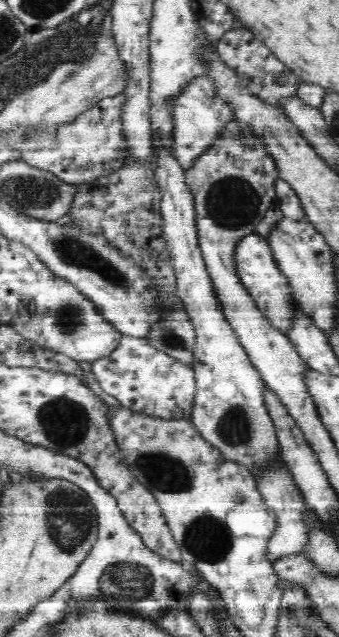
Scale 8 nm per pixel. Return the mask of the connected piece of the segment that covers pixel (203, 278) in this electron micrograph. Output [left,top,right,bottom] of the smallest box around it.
[154,155,286,472]

